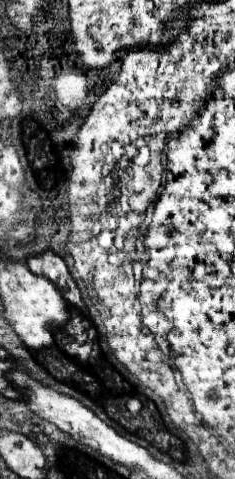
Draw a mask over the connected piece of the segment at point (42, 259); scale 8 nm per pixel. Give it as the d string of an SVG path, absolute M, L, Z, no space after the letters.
M51 250L43 252L43 254L37 254L37 256L31 256L27 260L27 266L33 274L45 276L47 280L51 280L61 292L65 292L73 282L65 260L59 254L51 252Z

